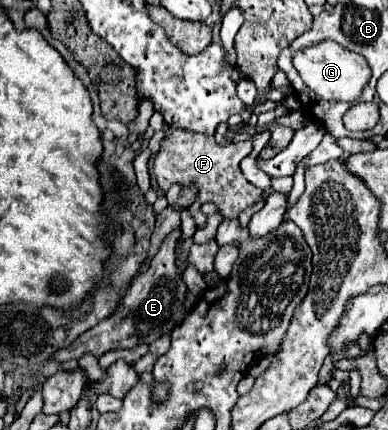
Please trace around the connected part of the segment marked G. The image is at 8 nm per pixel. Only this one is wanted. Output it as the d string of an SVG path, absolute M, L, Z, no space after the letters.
M325 40L313 48L307 48L293 56L293 66L297 66L303 82L321 98L327 102L355 102L359 98L359 92L363 92L363 86L367 86L371 78L371 70L367 66L367 60L361 54L355 54L333 40Z

